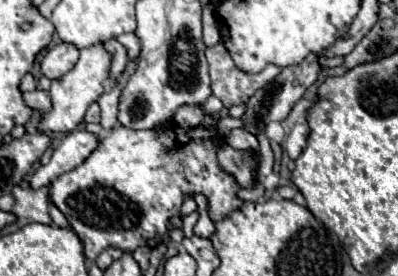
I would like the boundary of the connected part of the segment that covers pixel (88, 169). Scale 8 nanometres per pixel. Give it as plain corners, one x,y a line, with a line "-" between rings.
168,124
160,130
126,130
124,126
112,128
106,138
100,140
98,148
84,160
78,168
58,176
50,186
50,200
66,216
70,228
82,238
84,254
88,260
96,260
106,248
120,248
122,252
134,252
138,246
156,248
162,244
166,232
182,226
180,208
186,198
204,194
208,198
208,216
218,222
240,210
244,200
238,198
242,186
238,186
232,174
226,174
218,166
218,150
222,148
222,138
216,128
180,128

